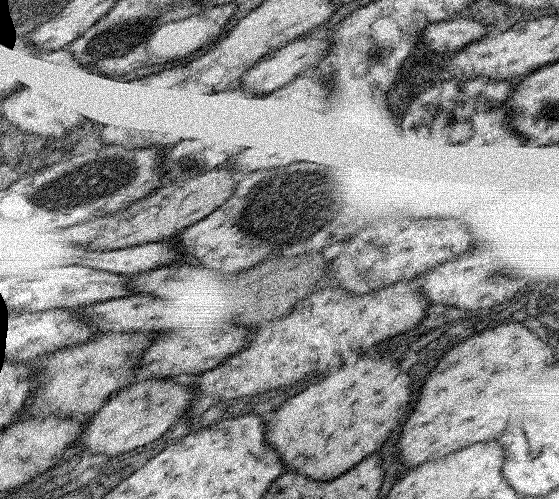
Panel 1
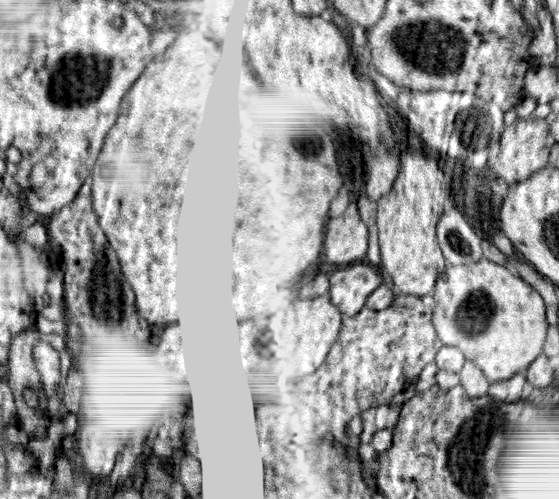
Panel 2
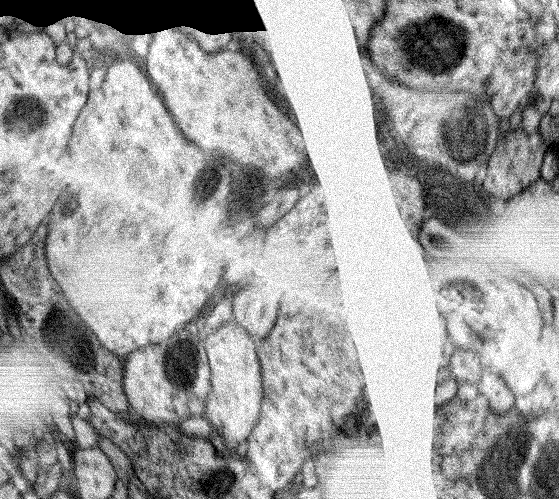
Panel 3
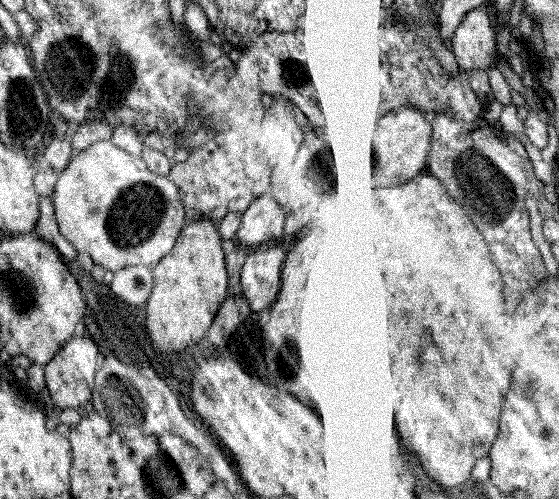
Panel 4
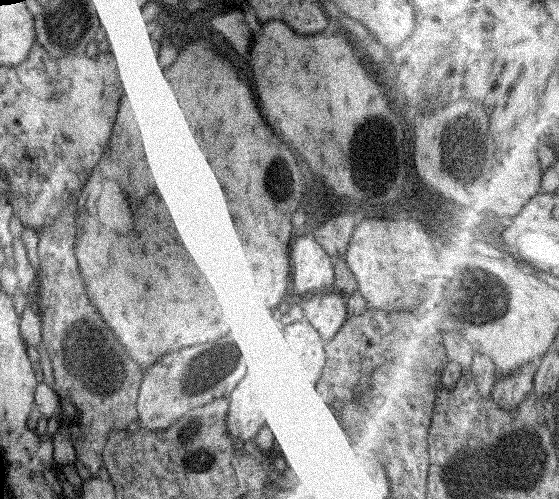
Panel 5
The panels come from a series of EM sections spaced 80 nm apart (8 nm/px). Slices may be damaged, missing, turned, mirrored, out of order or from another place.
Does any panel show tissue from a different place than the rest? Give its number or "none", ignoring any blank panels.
1

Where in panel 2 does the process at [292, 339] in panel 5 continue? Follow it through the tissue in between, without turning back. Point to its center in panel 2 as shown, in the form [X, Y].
[314, 326]

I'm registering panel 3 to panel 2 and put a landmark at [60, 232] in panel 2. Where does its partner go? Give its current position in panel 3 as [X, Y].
[15, 280]

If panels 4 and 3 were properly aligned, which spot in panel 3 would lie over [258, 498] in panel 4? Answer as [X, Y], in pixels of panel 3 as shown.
[236, 50]

